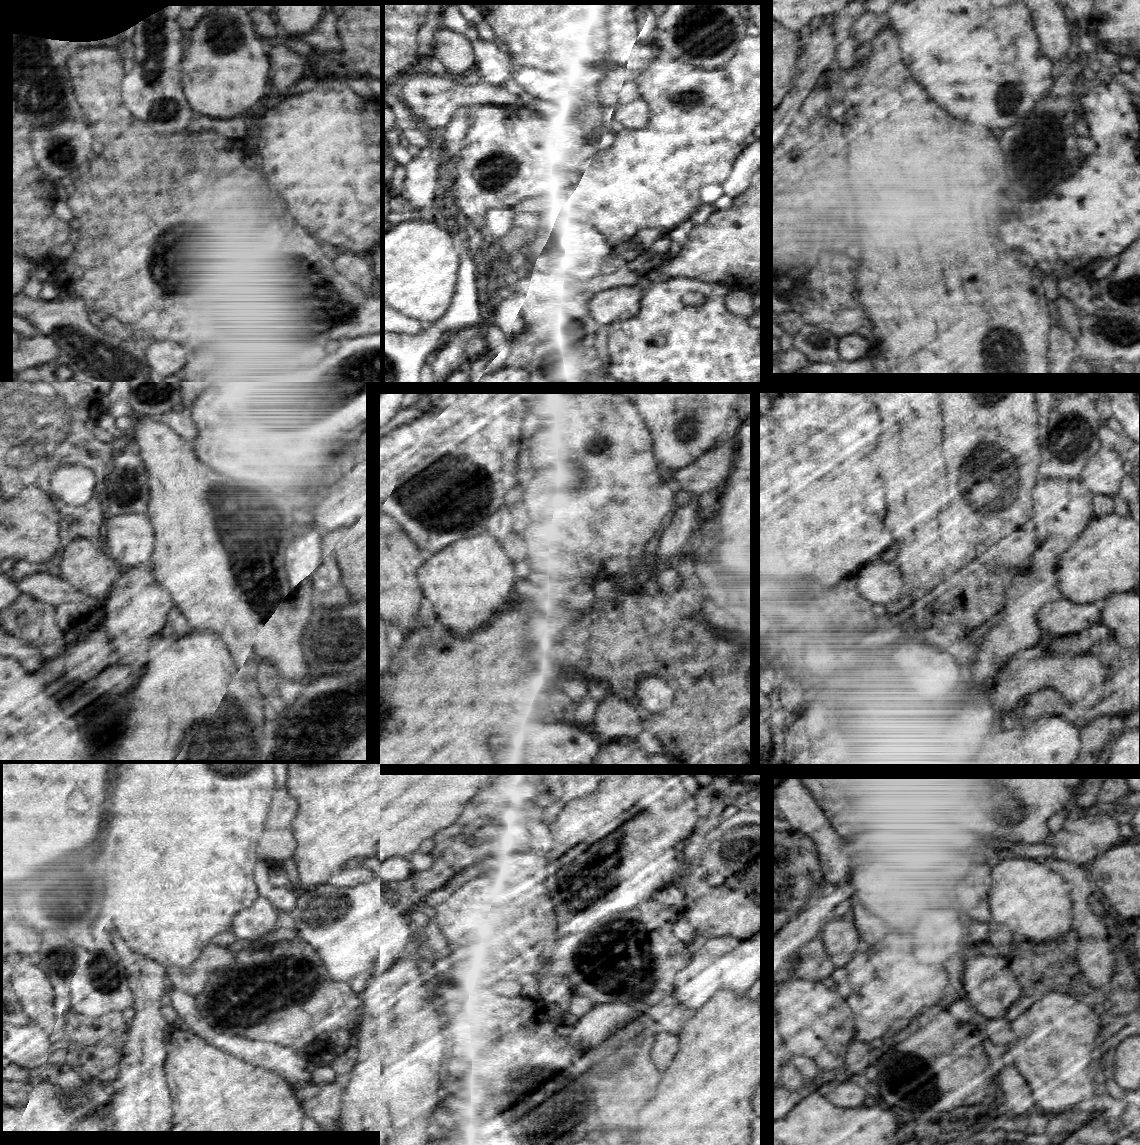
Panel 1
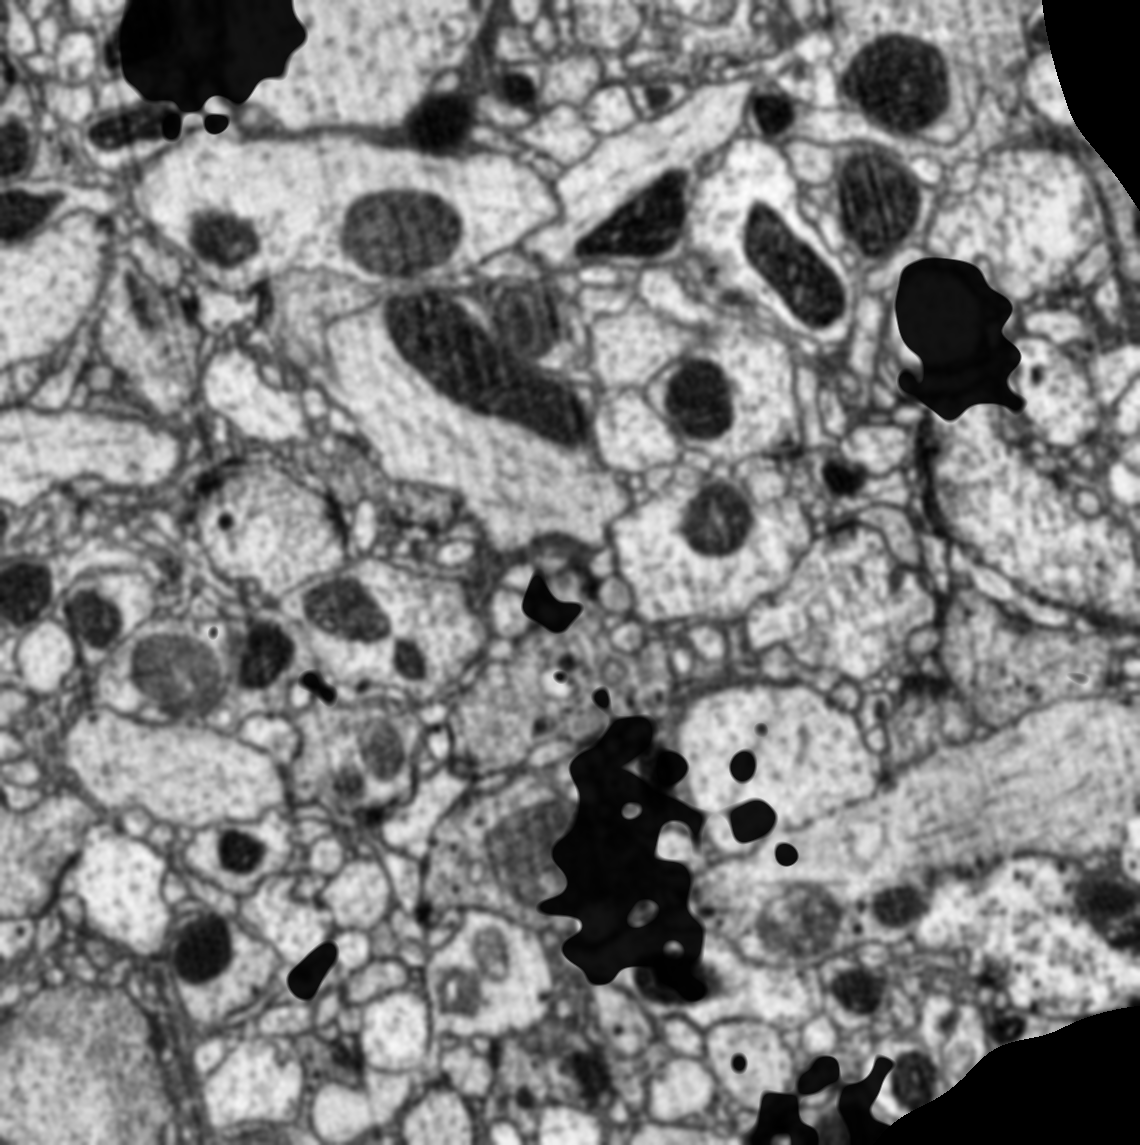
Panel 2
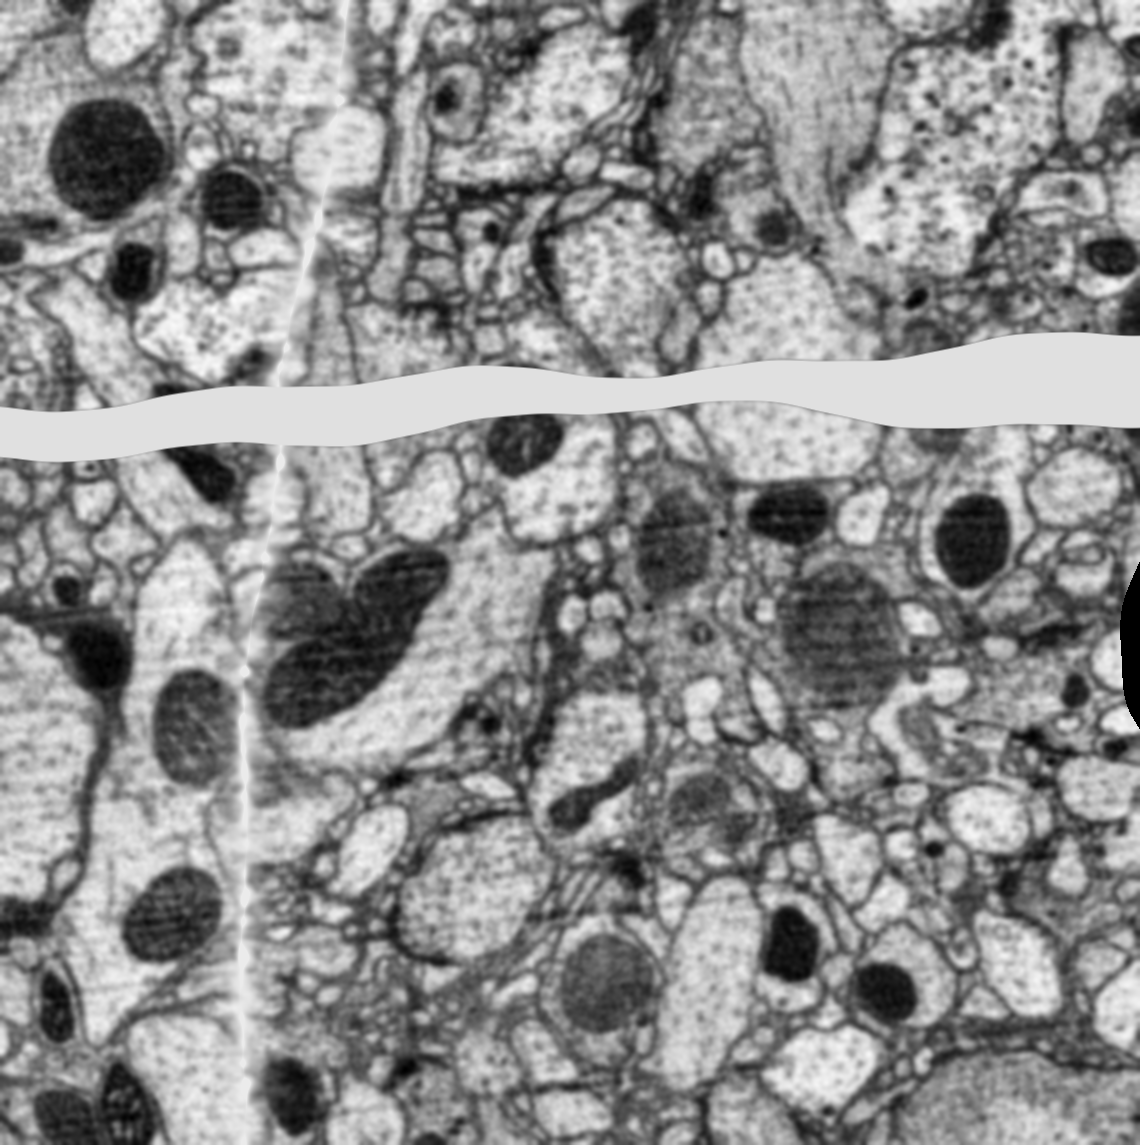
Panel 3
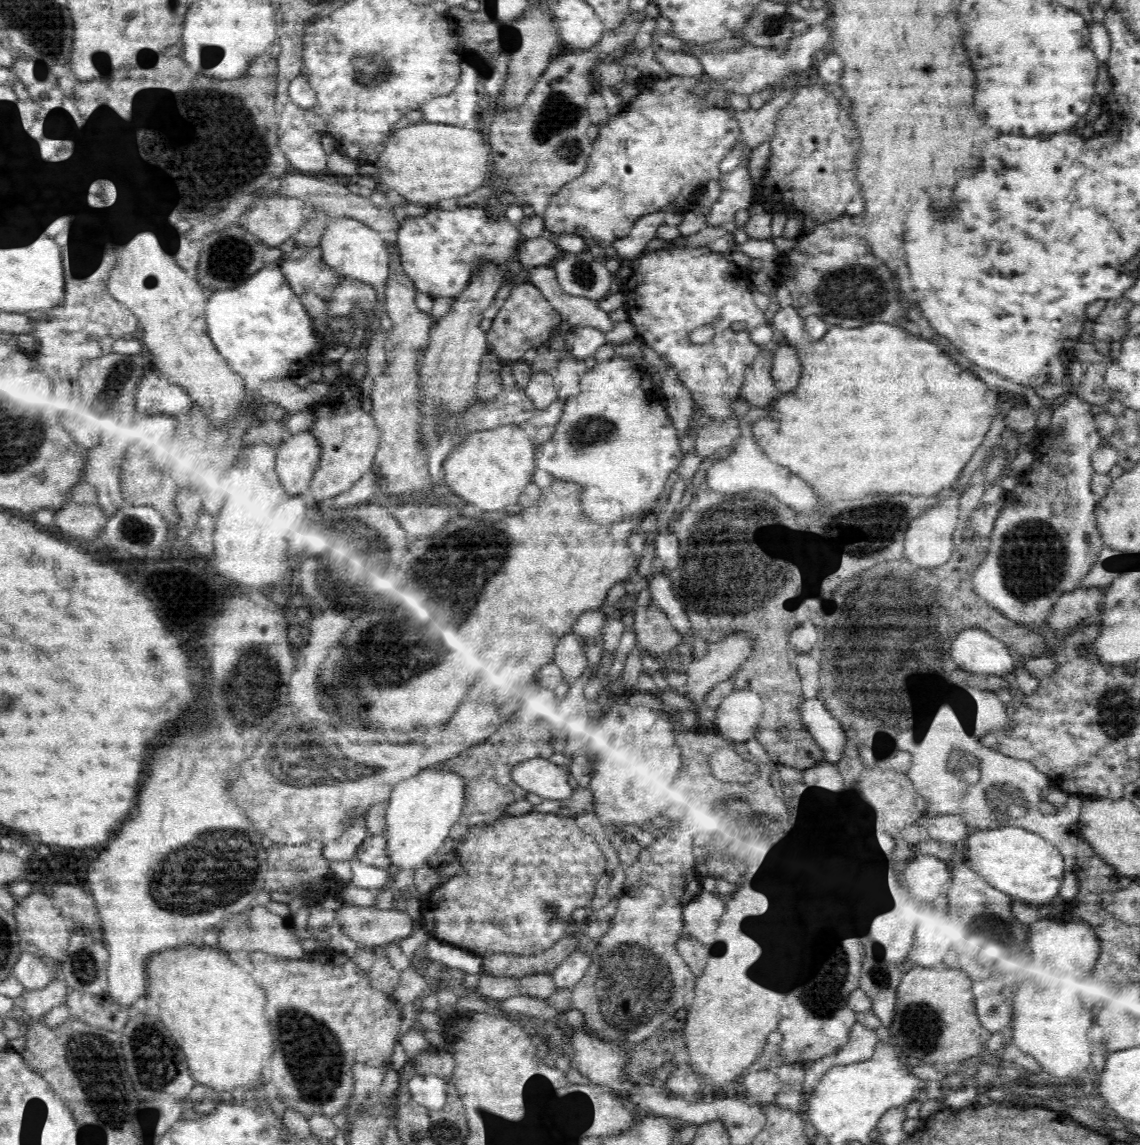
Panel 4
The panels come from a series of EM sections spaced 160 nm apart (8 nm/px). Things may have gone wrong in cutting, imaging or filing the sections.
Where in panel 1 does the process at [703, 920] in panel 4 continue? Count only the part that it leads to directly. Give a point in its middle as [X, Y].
[725, 961]

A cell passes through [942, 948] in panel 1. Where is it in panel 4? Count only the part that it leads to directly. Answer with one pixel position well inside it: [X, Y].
[925, 874]

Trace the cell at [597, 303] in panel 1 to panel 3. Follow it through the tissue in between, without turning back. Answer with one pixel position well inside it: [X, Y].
[578, 202]

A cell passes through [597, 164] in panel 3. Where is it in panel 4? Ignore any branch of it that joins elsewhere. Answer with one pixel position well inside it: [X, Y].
[633, 247]

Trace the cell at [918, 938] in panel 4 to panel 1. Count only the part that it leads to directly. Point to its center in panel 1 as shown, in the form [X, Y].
[887, 983]

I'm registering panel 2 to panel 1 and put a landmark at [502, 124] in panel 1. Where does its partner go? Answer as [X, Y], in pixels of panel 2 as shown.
[1084, 379]

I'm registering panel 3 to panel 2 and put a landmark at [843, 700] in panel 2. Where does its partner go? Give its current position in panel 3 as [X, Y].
[713, 294]

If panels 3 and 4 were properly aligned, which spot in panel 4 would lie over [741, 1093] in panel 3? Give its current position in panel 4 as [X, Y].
[756, 1123]

